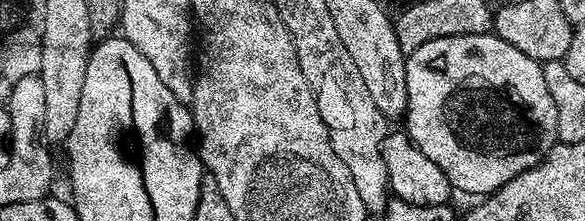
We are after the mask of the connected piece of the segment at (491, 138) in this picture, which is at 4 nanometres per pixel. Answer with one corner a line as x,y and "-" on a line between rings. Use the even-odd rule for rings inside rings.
495,32
454,35
422,43
418,51
407,54
404,66
408,107
402,118
403,128
418,151
442,167
453,190
480,193
476,195
493,193
522,175
522,171
534,168
557,144
558,111
546,88
543,64
530,59
530,55
522,55
518,47
510,47

